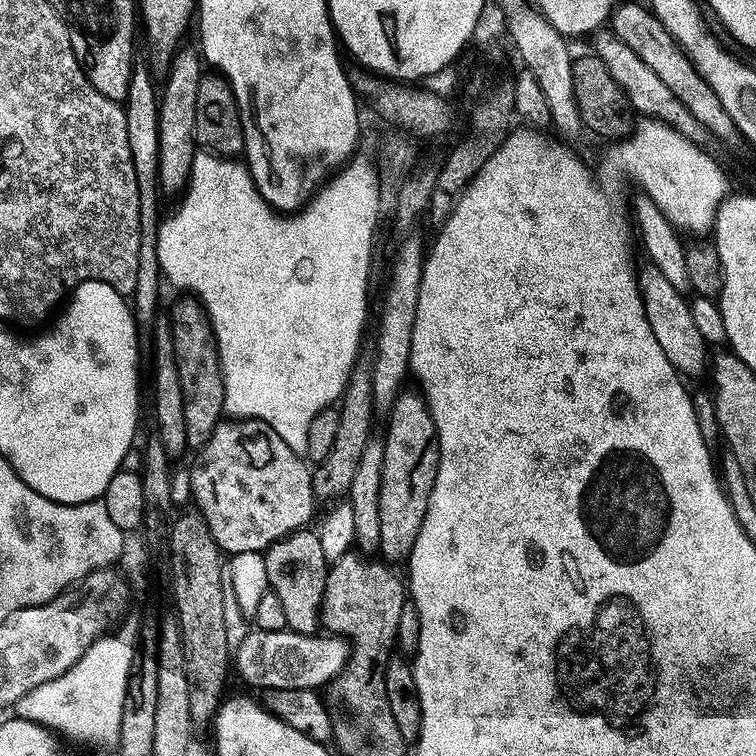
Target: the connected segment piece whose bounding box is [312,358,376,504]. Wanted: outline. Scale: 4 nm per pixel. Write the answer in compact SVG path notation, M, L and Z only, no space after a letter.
M364 359L357 361L353 372L349 376L348 387L346 387L342 397L342 414L338 418L340 424L337 441L334 442L334 449L331 450L328 459L324 460L324 463L313 471L312 485L317 501L322 504L334 501L334 503L337 503L349 495L362 456L364 456L364 450L366 450L366 446L374 434L374 431L372 431L374 420L376 421L373 398L374 360Z

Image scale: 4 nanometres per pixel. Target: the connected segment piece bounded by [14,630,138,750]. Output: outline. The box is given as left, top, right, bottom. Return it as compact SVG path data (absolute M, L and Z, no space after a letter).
M126 630L120 636L116 635L100 637L62 678L32 690L16 704L15 715L19 719L42 725L48 731L72 742L119 749L122 713L130 674L138 655L138 644L135 637L131 637Z

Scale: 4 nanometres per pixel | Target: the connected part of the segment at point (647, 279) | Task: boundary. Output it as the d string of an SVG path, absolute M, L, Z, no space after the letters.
M653 266L646 268L645 272L639 273L638 283L640 294L644 297L648 321L654 330L654 336L658 338L658 344L662 346L662 350L666 350L666 358L670 358L677 372L685 377L700 376L704 371L705 375L710 368L710 356L708 360L710 345L704 340L697 323L694 322L691 303L674 290L656 268Z

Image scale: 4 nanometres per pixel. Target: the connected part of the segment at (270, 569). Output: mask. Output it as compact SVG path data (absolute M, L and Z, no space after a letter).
M305 530L289 536L287 540L279 540L268 549L264 560L270 590L282 601L288 628L298 635L317 635L322 628L322 609L330 567L323 556L319 535L315 531Z

